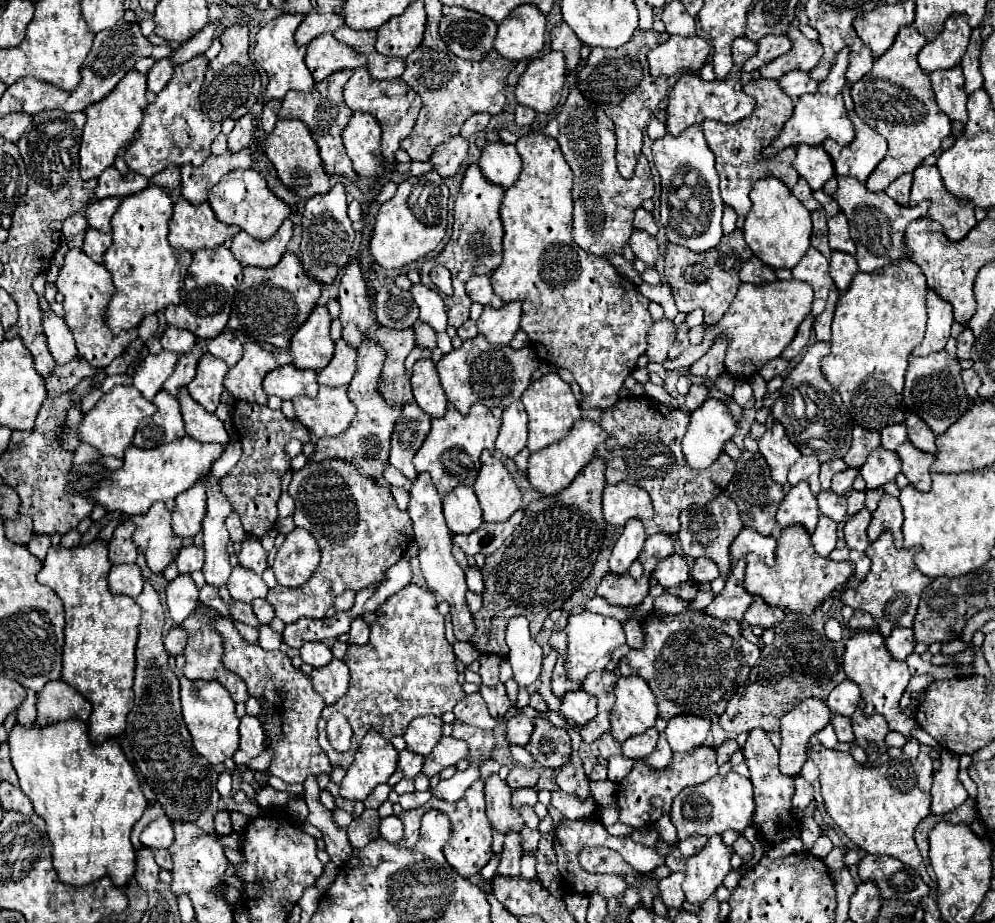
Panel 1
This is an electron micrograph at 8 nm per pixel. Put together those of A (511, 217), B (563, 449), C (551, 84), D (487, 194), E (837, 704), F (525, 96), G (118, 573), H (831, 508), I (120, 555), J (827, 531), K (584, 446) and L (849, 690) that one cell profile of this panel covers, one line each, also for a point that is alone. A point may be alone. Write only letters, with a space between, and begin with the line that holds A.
A
B K
C F
D
E L
G
H
I
J

